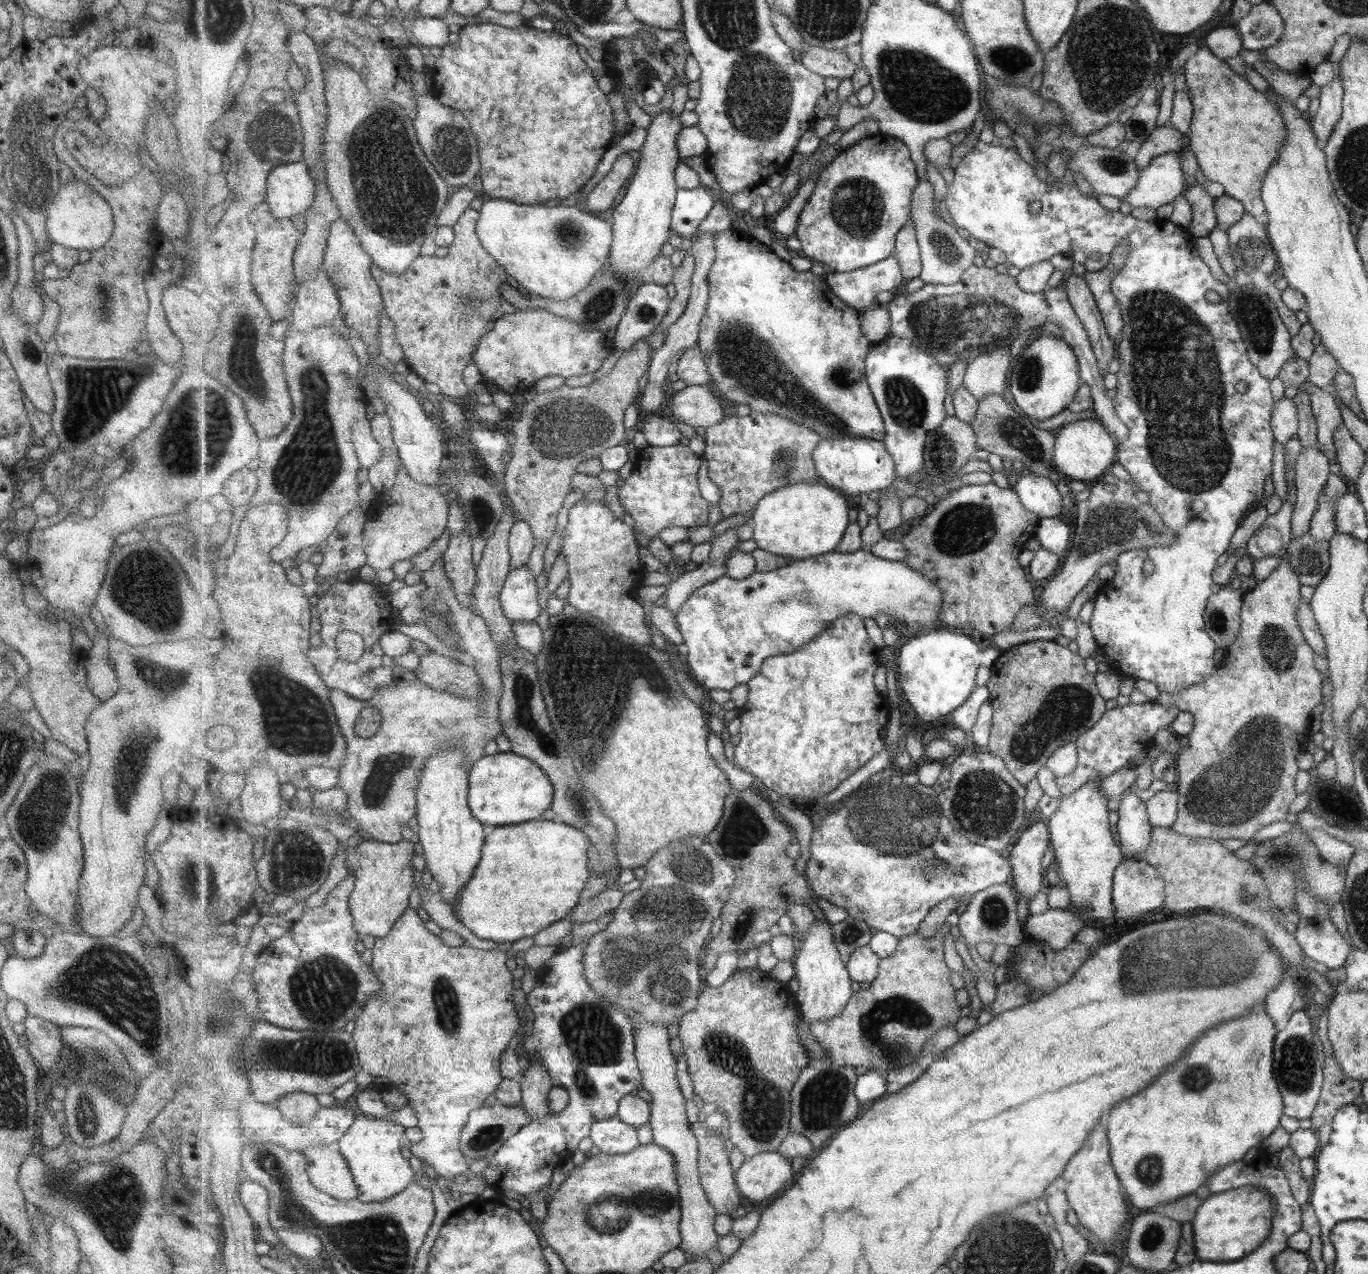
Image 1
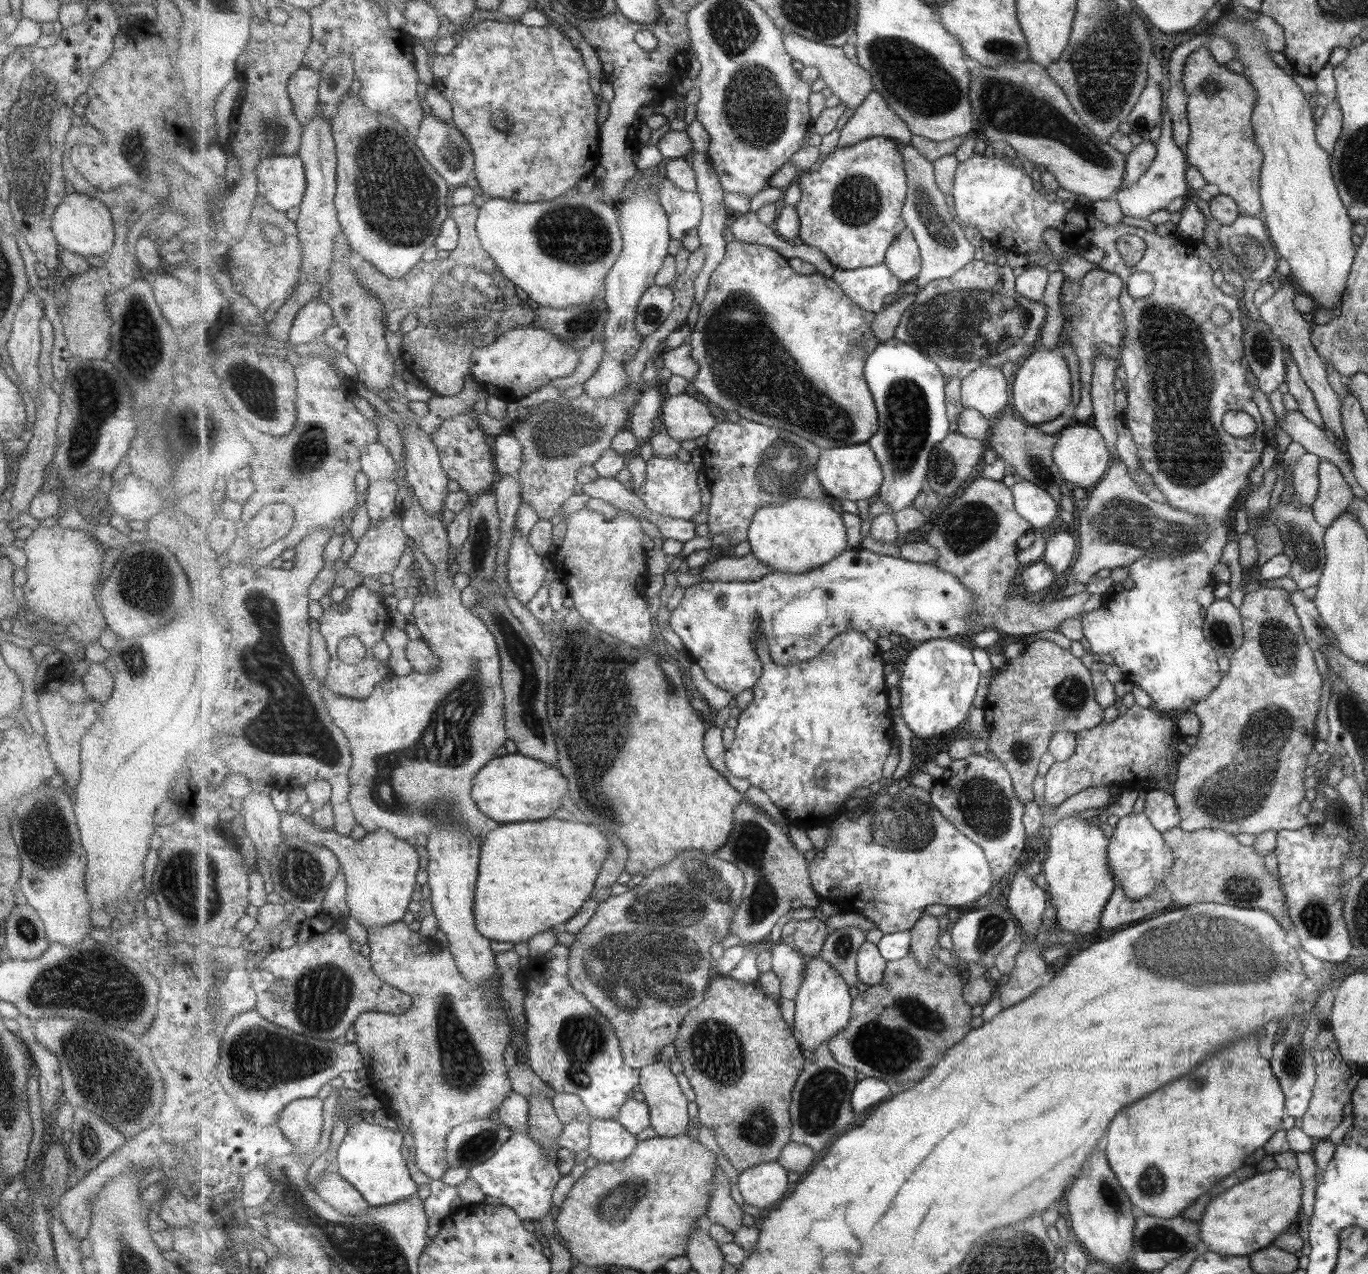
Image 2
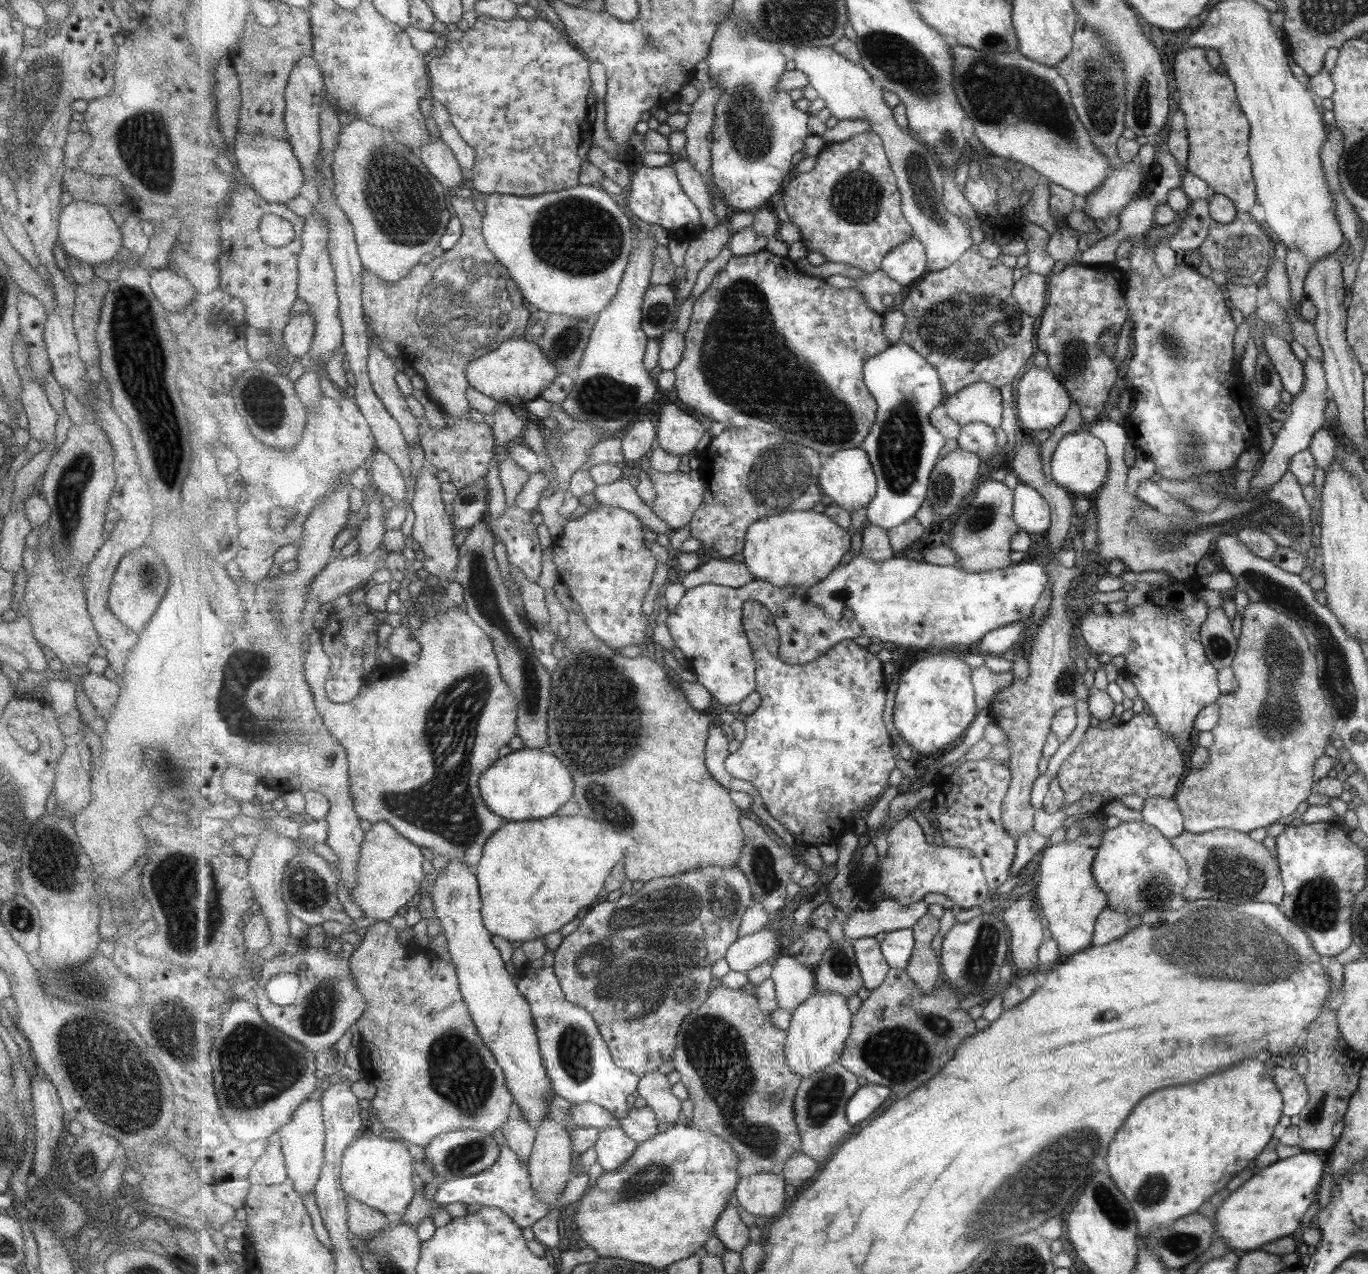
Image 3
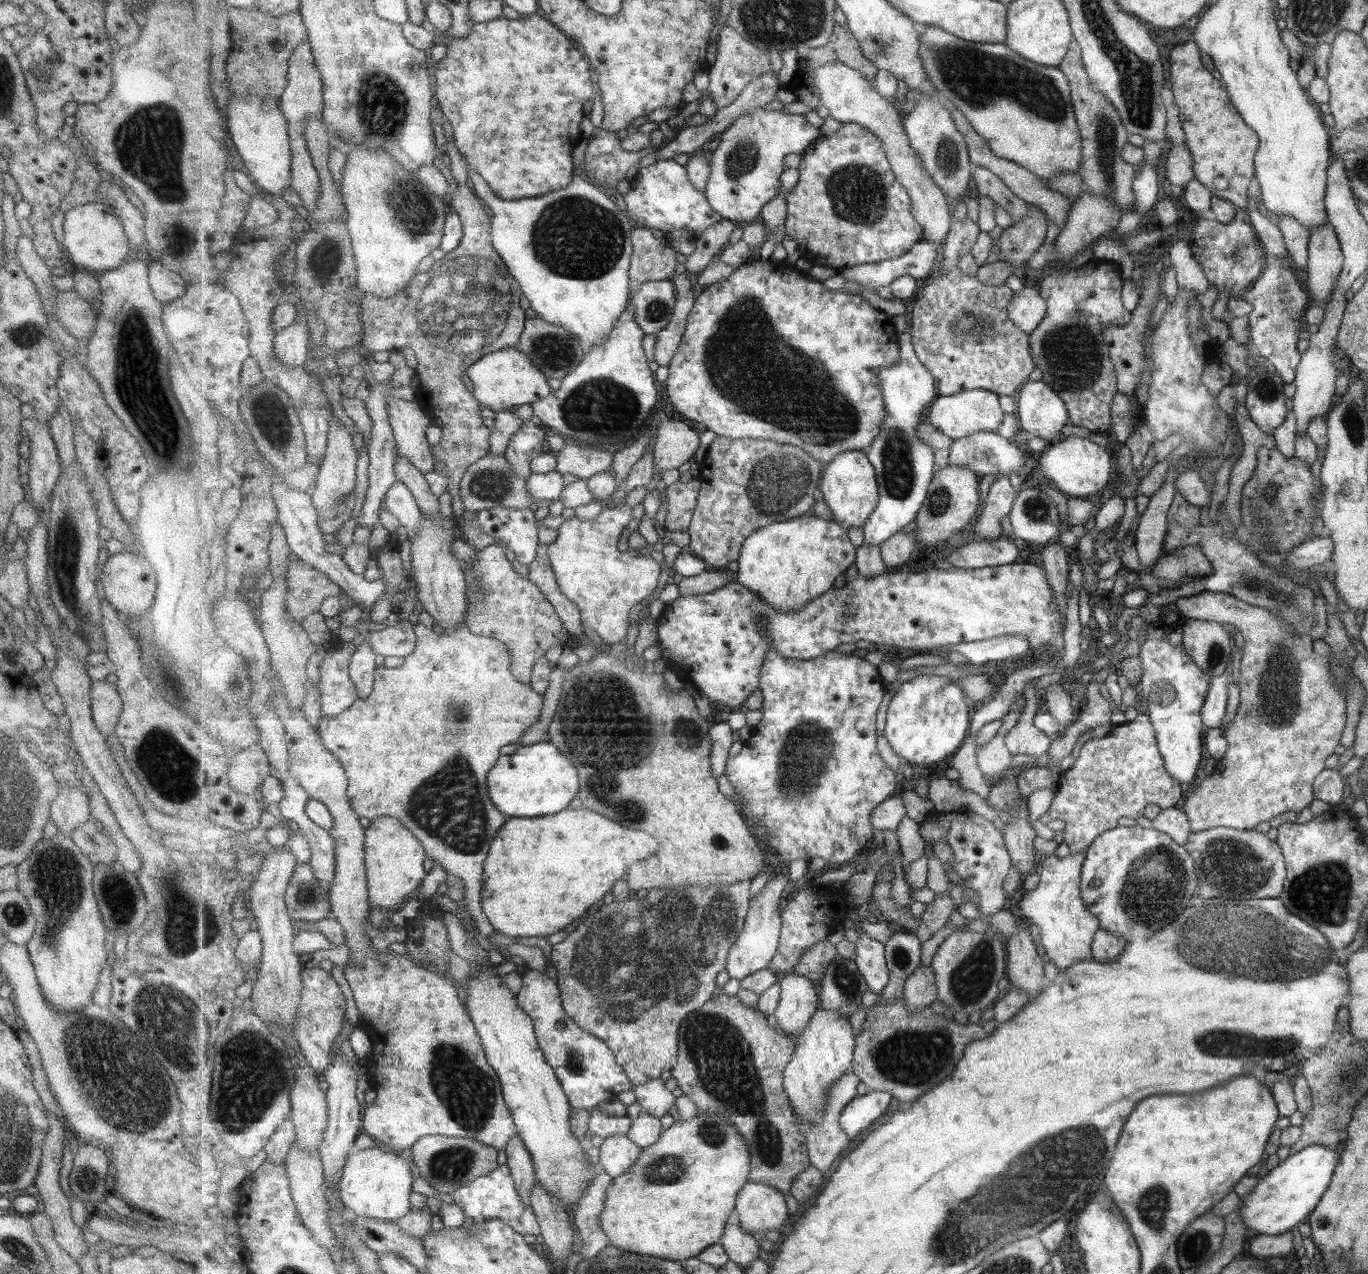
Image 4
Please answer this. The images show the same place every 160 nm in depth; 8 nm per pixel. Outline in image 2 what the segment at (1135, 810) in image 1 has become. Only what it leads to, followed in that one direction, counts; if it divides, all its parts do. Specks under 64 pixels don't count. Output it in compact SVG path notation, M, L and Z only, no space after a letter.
M1141 812L1120 817L1107 846L1108 869L1112 871L1127 900L1141 900L1149 896L1174 866L1174 854L1162 838L1160 831Z

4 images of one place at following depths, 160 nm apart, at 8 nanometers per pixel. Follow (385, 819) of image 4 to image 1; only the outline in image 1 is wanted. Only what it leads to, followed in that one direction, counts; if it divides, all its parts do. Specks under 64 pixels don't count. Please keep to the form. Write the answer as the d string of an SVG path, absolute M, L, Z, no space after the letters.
M371 838L346 848L346 867L355 876L355 888L350 897L354 926L359 934L375 938L386 937L396 922L414 902L418 873L413 868L415 843L402 840L397 844L375 841Z

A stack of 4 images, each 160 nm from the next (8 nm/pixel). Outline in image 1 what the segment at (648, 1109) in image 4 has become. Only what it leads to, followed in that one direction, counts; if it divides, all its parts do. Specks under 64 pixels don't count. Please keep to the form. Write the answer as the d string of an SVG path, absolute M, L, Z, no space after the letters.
M644 1018L637 1023L634 1030L636 1037L636 1055L642 1077L641 1088L645 1089L653 1097L652 1115L650 1126L653 1130L653 1142L665 1147L674 1154L678 1164L678 1181L680 1182L680 1197L682 1200L682 1232L681 1250L684 1250L691 1258L708 1258L710 1250L718 1246L719 1236L716 1232L716 1218L718 1212L710 1202L708 1194L702 1184L699 1172L699 1156L701 1147L698 1145L698 1137L693 1130L693 1124L687 1118L687 1100L683 1098L679 1078L677 1078L677 1059L669 1046L669 1032L667 1027L651 1025Z

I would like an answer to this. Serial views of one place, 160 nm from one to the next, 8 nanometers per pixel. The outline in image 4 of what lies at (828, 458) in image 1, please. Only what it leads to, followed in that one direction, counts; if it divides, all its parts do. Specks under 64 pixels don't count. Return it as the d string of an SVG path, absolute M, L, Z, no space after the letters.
M846 450L825 466L820 490L824 500L831 508L835 522L846 529L851 526L864 527L869 517L879 505L880 483L877 480L876 468L872 465L866 451Z

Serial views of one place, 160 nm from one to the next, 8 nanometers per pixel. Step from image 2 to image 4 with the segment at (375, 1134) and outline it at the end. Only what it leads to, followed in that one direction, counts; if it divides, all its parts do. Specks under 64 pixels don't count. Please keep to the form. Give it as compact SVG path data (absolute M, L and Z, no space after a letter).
M378 1147L353 1150L348 1154L340 1181L340 1196L350 1213L363 1218L398 1222L412 1212L411 1194L416 1170L403 1153L387 1152Z

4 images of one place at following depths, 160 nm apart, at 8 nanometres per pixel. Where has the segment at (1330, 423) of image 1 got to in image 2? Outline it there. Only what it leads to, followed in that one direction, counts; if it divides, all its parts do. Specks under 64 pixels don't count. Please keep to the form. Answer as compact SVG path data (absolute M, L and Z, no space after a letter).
M1287 356L1284 360L1284 367L1286 392L1289 392L1297 403L1297 411L1309 422L1316 424L1323 430L1323 422L1315 398L1313 398L1312 391L1304 383L1304 379L1300 377L1299 367L1296 362Z

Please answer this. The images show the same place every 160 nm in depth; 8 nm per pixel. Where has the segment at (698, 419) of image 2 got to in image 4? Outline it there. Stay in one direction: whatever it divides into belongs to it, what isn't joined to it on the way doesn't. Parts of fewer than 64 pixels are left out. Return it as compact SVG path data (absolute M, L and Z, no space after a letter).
M670 420L657 428L654 461L658 466L658 476L695 460L696 452L700 449L700 435L683 420Z

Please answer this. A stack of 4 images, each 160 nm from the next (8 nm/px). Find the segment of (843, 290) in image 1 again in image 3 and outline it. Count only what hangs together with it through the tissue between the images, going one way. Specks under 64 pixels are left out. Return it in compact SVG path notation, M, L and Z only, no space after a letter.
M882 269L875 273L864 274L861 278L856 278L857 290L864 294L869 306L879 314L885 315L888 308L883 304L883 296L890 294L893 297L903 292L903 285L893 280Z

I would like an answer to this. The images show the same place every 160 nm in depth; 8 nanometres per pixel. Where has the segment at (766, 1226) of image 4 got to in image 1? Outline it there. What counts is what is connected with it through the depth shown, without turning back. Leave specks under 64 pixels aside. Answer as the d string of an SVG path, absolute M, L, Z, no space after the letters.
M778 1152L745 1160L736 1172L736 1183L747 1201L763 1202L787 1188L795 1172L791 1161Z

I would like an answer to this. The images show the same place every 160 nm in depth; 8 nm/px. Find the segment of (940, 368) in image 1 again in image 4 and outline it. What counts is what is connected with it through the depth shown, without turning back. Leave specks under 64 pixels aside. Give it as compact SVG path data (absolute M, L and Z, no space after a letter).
M911 312L906 314L908 329L900 335L900 360L888 368L878 368L876 373L882 380L884 397L888 404L888 417L885 419L880 436L866 453L876 468L880 483L879 505L863 527L864 545L881 546L907 524L916 521L925 500L929 496L935 474L934 450L918 437L919 424L925 420L926 412L939 396L936 378L920 361L913 344Z

